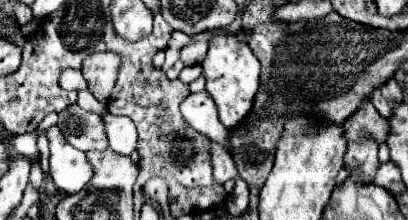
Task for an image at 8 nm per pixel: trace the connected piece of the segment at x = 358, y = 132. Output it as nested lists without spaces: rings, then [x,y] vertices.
[[[368,100],[358,112],[354,112],[354,116],[350,116],[350,120],[344,122],[344,128],[348,142],[360,142],[362,138],[370,136],[378,144],[386,144],[386,138],[390,134],[390,124],[378,116],[376,108]]]

